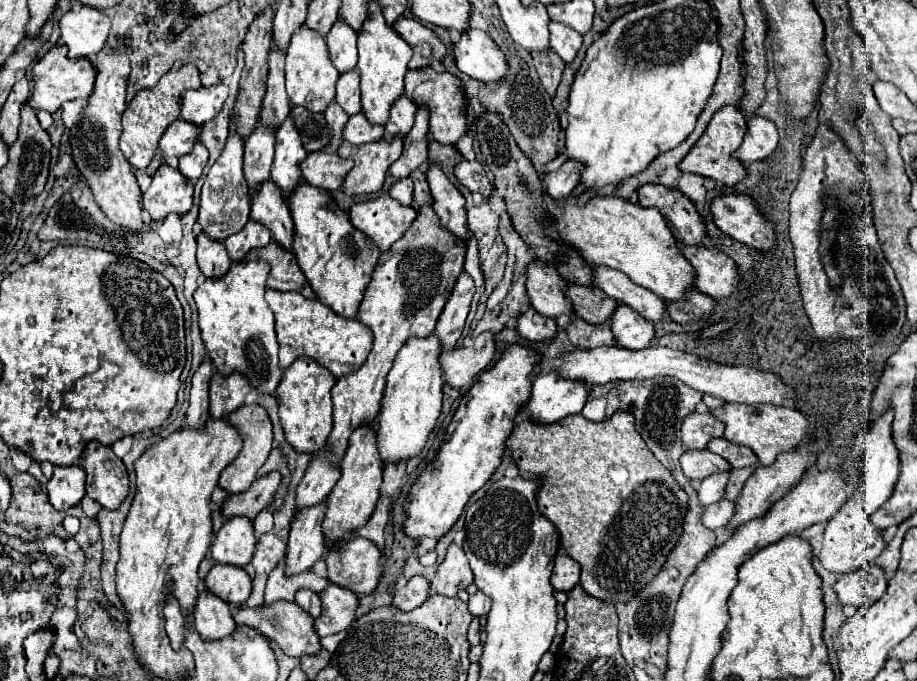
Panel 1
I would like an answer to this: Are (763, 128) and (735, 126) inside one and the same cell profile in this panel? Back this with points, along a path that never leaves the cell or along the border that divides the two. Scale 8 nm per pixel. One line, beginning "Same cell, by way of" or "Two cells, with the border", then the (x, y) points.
Two cells, with the border (744, 164), (734, 155), (734, 153), (738, 150), (738, 147), (742, 144), (743, 138), (746, 136), (748, 115)

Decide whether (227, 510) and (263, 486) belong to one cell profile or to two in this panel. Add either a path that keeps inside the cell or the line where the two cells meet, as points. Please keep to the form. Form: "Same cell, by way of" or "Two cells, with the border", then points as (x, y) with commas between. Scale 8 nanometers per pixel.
Same cell, by way of (248, 501)

